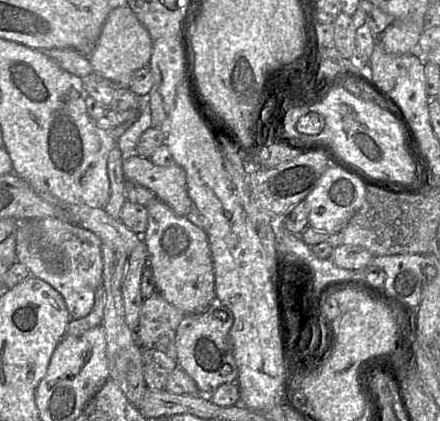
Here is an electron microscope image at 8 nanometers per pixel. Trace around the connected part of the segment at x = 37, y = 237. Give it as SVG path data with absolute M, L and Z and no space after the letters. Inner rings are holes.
M55 217L39 219L38 232L31 238L27 230L16 232L17 261L62 295L71 319L85 317L93 308L96 290L102 284L101 246L102 241L95 233Z

